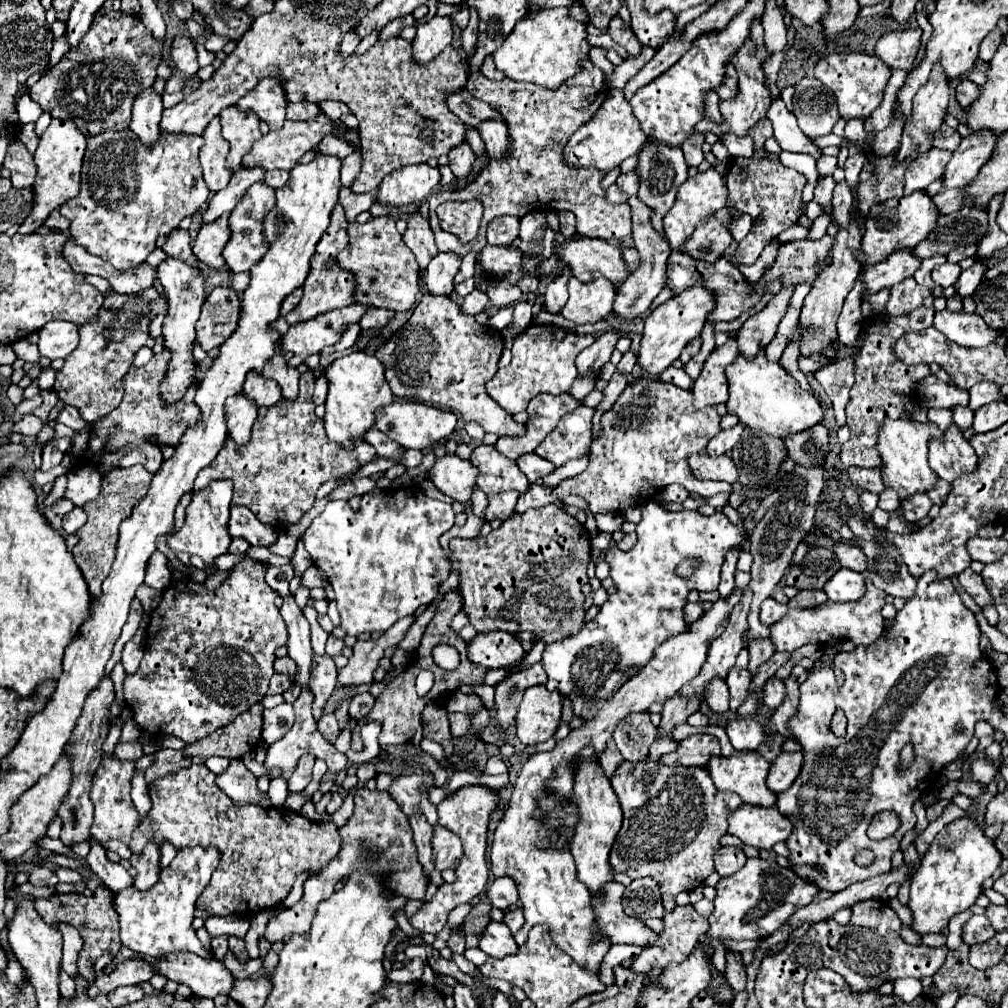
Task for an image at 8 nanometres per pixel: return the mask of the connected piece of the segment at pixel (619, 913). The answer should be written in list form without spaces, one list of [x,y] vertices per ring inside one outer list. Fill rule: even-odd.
[[[609,881],[605,885],[603,897],[593,895],[595,921],[597,929],[609,937],[611,944],[635,944],[643,947],[651,945],[657,939],[657,933],[643,925],[639,919],[627,917],[621,907],[623,885]]]

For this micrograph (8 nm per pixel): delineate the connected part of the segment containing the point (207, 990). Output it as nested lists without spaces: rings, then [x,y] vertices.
[[[171,953],[169,957],[159,957],[157,963],[153,963],[153,971],[163,975],[163,977],[167,977],[169,981],[187,985],[199,997],[213,999],[219,993],[221,995],[229,995],[229,991],[233,987],[233,975],[223,967],[221,961],[217,961],[217,959],[203,959],[203,957],[197,957],[193,953]]]

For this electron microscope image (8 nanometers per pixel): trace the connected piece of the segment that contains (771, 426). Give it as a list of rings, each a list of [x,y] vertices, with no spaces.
[[[759,349],[753,359],[745,359],[739,353],[739,357],[725,369],[725,375],[729,383],[729,399],[725,403],[727,411],[737,415],[739,423],[747,427],[775,437],[787,437],[805,431],[823,419],[819,401],[809,391],[801,389],[799,383],[779,363],[767,361],[763,349]]]

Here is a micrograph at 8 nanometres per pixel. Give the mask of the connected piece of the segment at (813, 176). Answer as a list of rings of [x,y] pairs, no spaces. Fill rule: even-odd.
[[[781,151],[779,155],[781,163],[787,167],[797,169],[799,173],[803,173],[807,177],[807,185],[802,192],[801,211],[805,214],[806,204],[813,200],[813,192],[817,185],[817,169],[815,169],[815,157],[807,155],[807,153],[791,153],[791,151]]]

